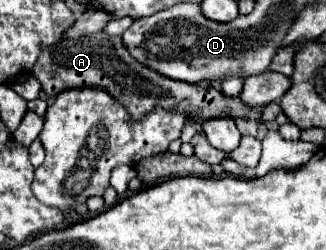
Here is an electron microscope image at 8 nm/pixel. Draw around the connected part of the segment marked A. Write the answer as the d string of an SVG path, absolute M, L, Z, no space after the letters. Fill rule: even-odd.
M104 31L80 39L62 39L56 45L44 49L34 67L34 77L40 81L48 97L52 97L52 93L58 95L64 89L80 89L80 87L106 89L128 111L128 117L134 121L144 119L154 107L160 107L184 113L186 119L194 121L196 125L198 121L202 123L208 121L210 117L232 117L232 119L244 117L262 123L262 107L244 105L240 97L228 97L212 85L190 85L162 77L160 73L132 59L126 47L122 45L120 37L112 37Z

